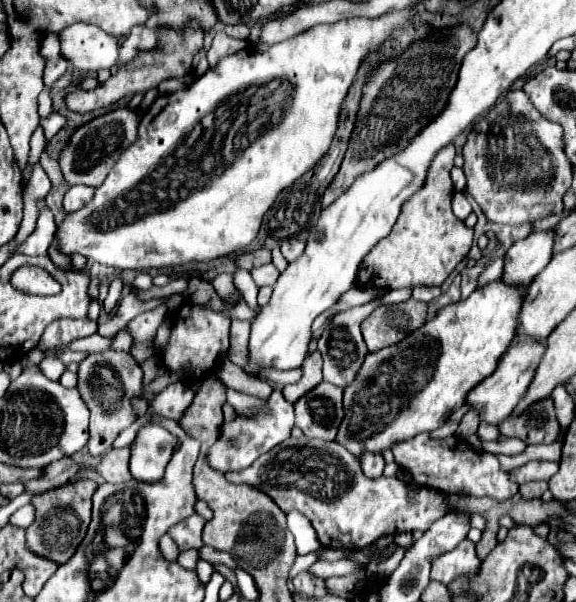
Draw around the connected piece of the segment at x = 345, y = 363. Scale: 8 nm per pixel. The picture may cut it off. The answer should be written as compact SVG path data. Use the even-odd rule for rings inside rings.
M369 302L369 304L363 304L363 306L355 306L355 308L349 308L349 310L343 310L339 314L335 314L329 322L329 326L323 330L321 338L319 338L319 352L323 356L323 380L339 386L339 388L345 388L347 384L351 384L355 372L359 372L363 360L365 360L365 354L367 354L367 346L363 342L363 336L361 336L361 322L369 316L371 310L375 310L379 306L379 302Z

